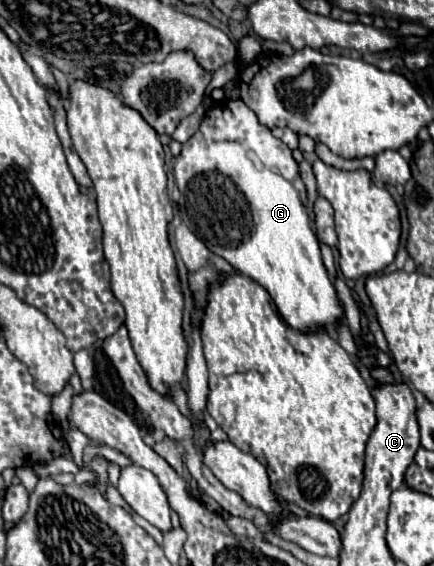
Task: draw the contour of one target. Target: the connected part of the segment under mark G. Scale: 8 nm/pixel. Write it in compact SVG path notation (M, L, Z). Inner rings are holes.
M225 100L221 106L213 106L213 110L205 114L205 118L203 118L199 130L189 138L189 142L183 144L181 154L175 158L175 182L177 182L177 188L179 188L179 192L181 192L181 206L185 208L187 216L189 216L189 220L191 220L191 224L193 224L193 226L191 226L193 232L205 242L205 246L207 246L213 254L225 258L225 260L227 260L237 272L241 272L243 276L249 276L249 278L253 278L255 282L259 282L259 284L271 294L273 302L277 304L277 310L281 312L281 316L285 318L285 322L287 322L293 330L325 330L327 326L333 326L333 324L337 324L339 320L345 318L345 308L343 308L343 304L341 304L341 300L339 300L339 296L337 296L337 290L335 290L335 286L331 284L329 274L327 274L327 270L325 270L325 266L323 266L321 252L319 252L319 242L317 242L317 236L315 236L313 230L311 230L309 216L307 216L307 212L305 212L305 206L303 206L303 202L301 202L301 198L299 198L299 194L297 194L297 190L291 186L291 184L303 184L303 182L301 182L301 176L299 176L299 166L297 166L297 162L293 160L291 150L289 150L281 140L273 138L273 134L269 132L269 128L261 126L259 120L257 120L257 116L255 116L255 112L249 110L241 100ZM249 148L259 156L259 160L261 160L263 164L275 168L277 172L271 170L271 168L265 168L265 166L263 166L263 168L257 168L257 166L249 160L249 156L247 156Z

